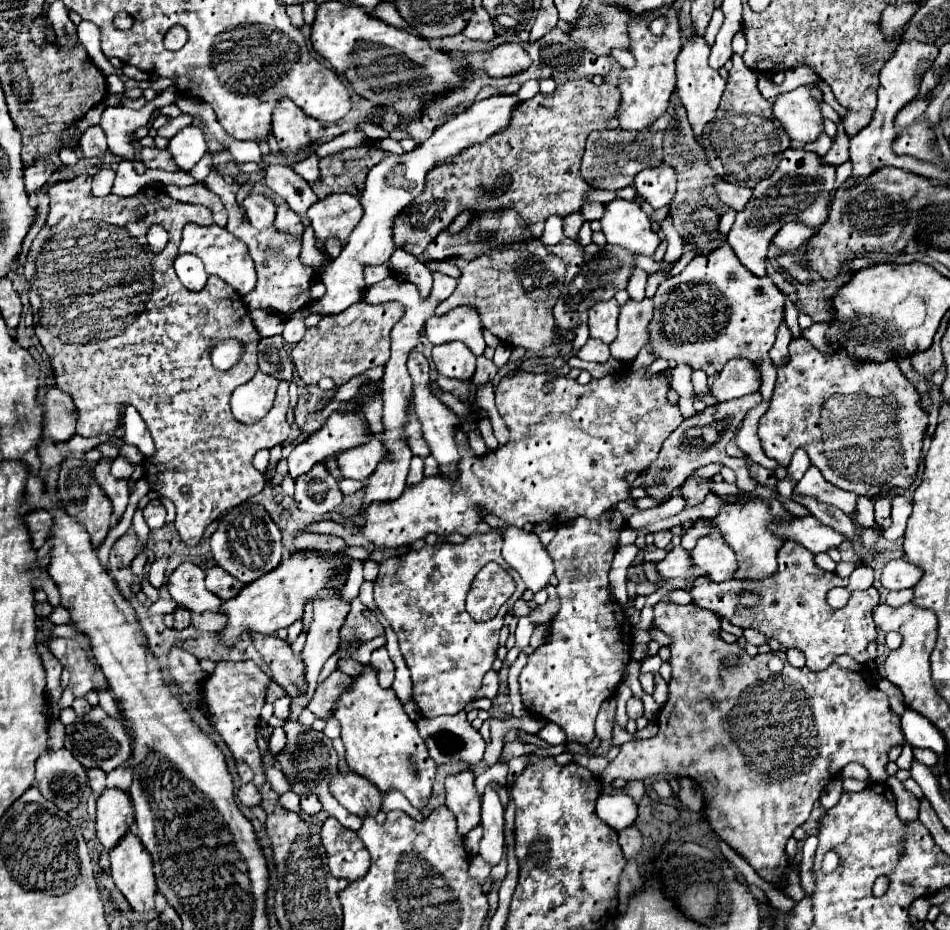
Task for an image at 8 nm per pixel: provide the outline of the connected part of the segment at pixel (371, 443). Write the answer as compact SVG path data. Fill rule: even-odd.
M372 436L368 438L368 442L364 442L364 446L356 446L352 450L342 452L338 456L338 466L346 478L368 480L376 470L378 462L386 460L386 456L388 456L386 446L376 436Z

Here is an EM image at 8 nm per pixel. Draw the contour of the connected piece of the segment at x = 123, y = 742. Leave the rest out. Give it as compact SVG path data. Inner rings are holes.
M94 706L88 714L76 718L72 724L66 726L66 738L64 738L64 748L72 750L80 764L86 768L100 768L104 772L110 772L124 764L130 756L130 736L124 730L124 724L120 718L112 718L104 714L100 706Z

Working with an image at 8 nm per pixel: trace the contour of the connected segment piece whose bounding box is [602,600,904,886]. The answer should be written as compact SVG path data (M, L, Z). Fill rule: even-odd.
M660 600L654 606L654 616L656 616L654 618L654 624L658 626L658 630L662 630L662 632L666 632L666 634L670 634L674 638L674 642L670 644L672 656L668 660L668 664L672 666L672 680L668 684L670 696L668 696L668 702L662 706L662 710L658 712L658 718L656 718L658 734L654 738L650 738L650 740L632 740L632 742L622 744L618 756L602 772L602 780L606 784L612 784L616 778L624 778L624 780L646 780L646 778L654 778L654 776L660 776L660 778L664 778L664 776L674 776L674 778L676 776L686 776L686 778L696 780L700 784L700 788L702 788L702 794L704 794L704 814L706 814L712 830L728 846L732 846L760 874L760 878L764 878L766 882L772 882L772 884L782 886L784 870L790 864L788 862L788 856L786 856L786 842L788 842L788 838L792 836L792 832L798 826L802 826L808 820L814 802L820 798L822 790L842 772L842 768L846 764L850 764L850 762L858 762L858 764L862 764L862 766L868 768L872 782L886 782L888 780L888 774L886 774L886 764L890 762L888 760L888 752L890 752L890 748L904 744L904 734L900 730L900 716L890 710L888 696L876 688L876 678L874 678L872 670L866 664L858 664L856 660L852 660L848 656L836 658L836 662L832 662L832 666L828 666L826 670L820 670L820 672L808 672L808 674L804 674L802 670L798 670L798 668L794 668L794 666L790 666L786 662L784 664L784 670L780 674L772 674L768 670L768 660L772 658L774 652L762 654L762 660L758 660L758 658L748 656L746 650L742 650L740 646L726 644L720 638L720 618L716 614L712 614L710 610L704 610L704 608L696 606L696 604L680 606L680 604L674 604L670 600ZM728 652L734 652L734 654L740 656L740 666L736 666L736 668L722 666L722 658Z

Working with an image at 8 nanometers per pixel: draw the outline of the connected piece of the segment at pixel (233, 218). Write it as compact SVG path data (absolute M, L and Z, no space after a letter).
M214 170L204 180L204 186L220 196L220 200L228 212L228 232L238 236L248 246L248 252L254 260L258 282L256 282L256 288L248 296L244 296L246 306L250 310L254 310L254 308L274 310L282 316L292 316L298 308L308 306L310 300L306 298L306 292L316 282L316 270L310 266L304 266L300 260L302 238L292 238L290 234L258 234L258 230L254 230L252 224L244 220L240 204L236 202L236 192L240 186L224 182L224 178L220 174L216 174Z

